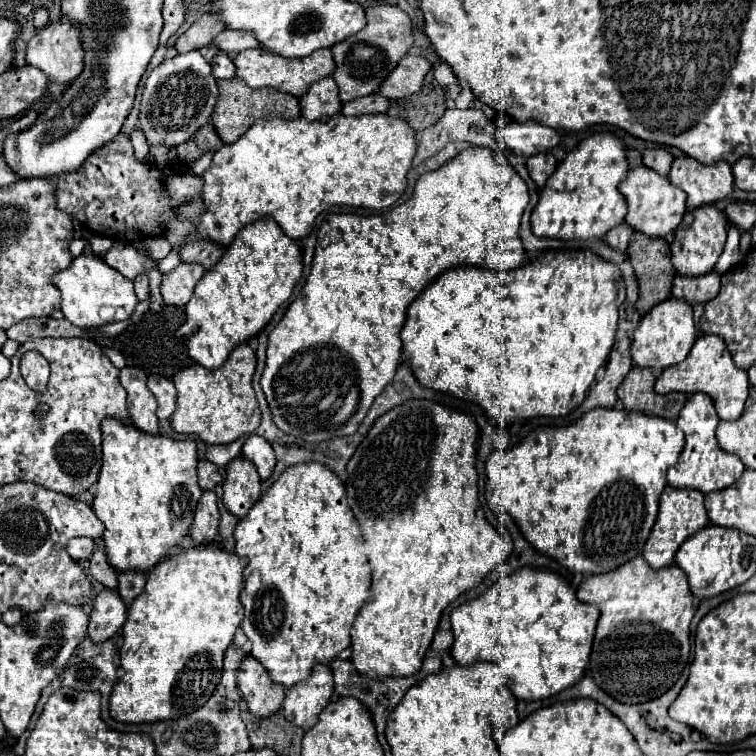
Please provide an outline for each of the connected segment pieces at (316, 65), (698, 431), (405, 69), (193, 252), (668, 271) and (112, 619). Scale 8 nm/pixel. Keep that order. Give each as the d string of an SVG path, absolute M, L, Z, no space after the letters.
M258 47L258 49L246 49L246 51L238 53L234 63L236 63L236 77L240 77L244 83L248 83L248 87L252 87L252 89L274 87L274 89L290 93L294 97L302 97L312 83L316 83L318 79L322 79L326 75L332 75L336 69L330 49L318 49L302 59L282 59L282 55L278 57L276 53L270 53L270 51L264 51L262 47Z
M694 393L688 397L684 409L678 415L676 425L682 429L684 437L686 437L686 445L684 451L680 453L680 459L674 467L670 467L666 479L668 485L674 489L696 489L700 493L712 493L712 491L720 491L726 489L730 485L734 485L742 471L744 471L744 463L738 459L738 455L734 453L726 453L720 449L718 441L716 441L716 425L720 423L716 411L714 411L714 403L712 399L708 399L702 393Z
M404 57L398 67L386 77L380 87L380 93L388 99L402 99L416 91L420 91L426 73L430 71L430 63L424 57Z
M212 241L190 243L190 245L184 245L182 251L180 251L184 263L198 263L206 271L212 269L218 263L222 253L224 253L224 249L220 245L216 245L216 243L212 243Z
M634 233L626 255L634 267L640 289L636 307L646 315L654 305L670 297L676 275L670 263L670 247L664 239L648 239L642 233Z
M104 589L94 601L94 609L90 613L88 623L88 637L94 643L102 643L122 629L124 619L126 619L126 605L120 599L118 591Z

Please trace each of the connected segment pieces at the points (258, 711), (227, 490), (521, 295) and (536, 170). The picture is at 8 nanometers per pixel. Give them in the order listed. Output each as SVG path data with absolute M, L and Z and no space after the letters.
M244 657L238 669L238 687L254 717L264 719L280 709L286 689L272 683L266 669L252 657Z
M236 457L228 465L224 479L222 501L226 509L238 519L242 519L248 515L248 511L258 499L260 499L260 475L256 473L256 467L248 459Z
M548 251L548 253L542 253L538 259L514 269L512 273L508 273L504 277L510 279L508 285L504 285L502 273L498 275L490 269L462 265L462 267L456 267L456 269L442 273L436 281L432 281L408 307L406 323L400 331L404 363L412 369L416 381L422 387L434 389L438 393L448 393L448 395L454 395L454 397L464 399L464 401L478 403L484 409L484 415L502 429L529 422L534 417L540 417L540 415L544 415L544 417L566 417L586 397L586 391L592 385L596 371L606 363L610 349L614 345L614 333L616 333L616 323L618 323L618 307L622 305L622 301L626 297L626 287L624 287L622 275L620 275L620 271L614 263L606 263L606 261L598 259L592 251Z
M542 153L542 155L532 155L526 161L528 173L534 179L538 187L544 187L546 179L556 171L556 159L552 153Z

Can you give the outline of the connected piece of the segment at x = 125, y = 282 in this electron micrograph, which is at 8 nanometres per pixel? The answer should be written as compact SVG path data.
M94 253L74 257L70 267L66 267L66 271L54 273L52 283L54 283L54 287L58 287L58 291L62 295L60 309L62 309L64 317L78 327L94 327L94 325L124 321L132 315L134 307L138 305L132 281L122 277L118 271L110 269Z

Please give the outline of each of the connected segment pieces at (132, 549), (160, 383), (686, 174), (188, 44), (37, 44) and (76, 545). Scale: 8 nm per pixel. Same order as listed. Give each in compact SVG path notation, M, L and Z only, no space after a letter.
M106 419L102 421L102 469L100 469L100 479L96 483L96 497L94 497L94 513L96 517L104 523L104 549L106 549L106 557L108 557L108 563L116 569L116 571L150 571L156 563L160 563L164 557L170 555L170 549L178 547L182 543L184 537L190 535L190 523L192 523L192 517L194 517L194 509L196 509L196 503L198 499L202 497L202 489L198 485L198 475L196 475L196 463L198 463L198 457L196 457L196 443L190 441L190 439L184 439L184 441L174 441L170 437L164 437L164 435L148 435L140 429L136 429L134 425L126 425L126 423L120 423L118 419Z
M150 375L146 385L158 401L158 411L156 411L158 419L170 419L170 415L174 413L174 407L176 407L176 387L174 387L174 383L170 379L162 377L162 375Z
M680 155L674 159L668 181L686 191L686 209L698 209L726 199L734 189L732 167L726 161L702 165L692 157Z
M200 15L174 43L174 49L178 53L186 53L190 49L202 49L202 47L208 47L212 43L212 39L224 31L224 25L222 21L218 21L214 15Z
M60 17L58 21L50 21L46 27L42 27L30 41L28 41L28 51L26 51L26 63L32 67L38 67L48 75L50 81L58 83L68 83L76 79L76 75L84 67L84 49L80 45L80 25Z
M74 537L68 541L68 553L76 561L86 561L94 551L94 541L90 537Z

